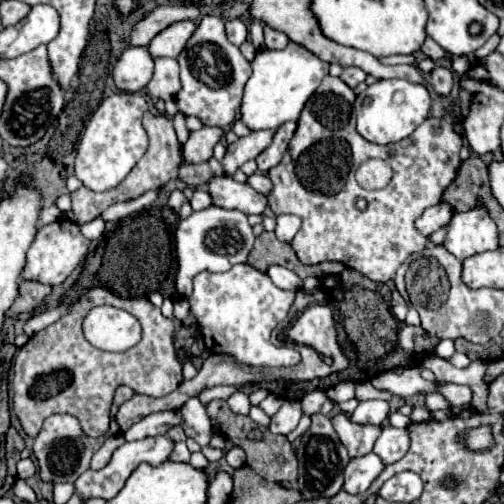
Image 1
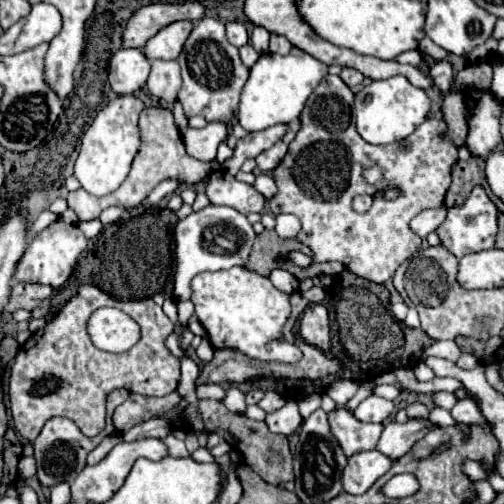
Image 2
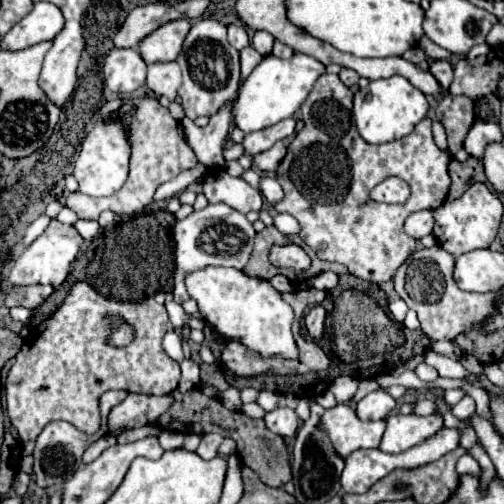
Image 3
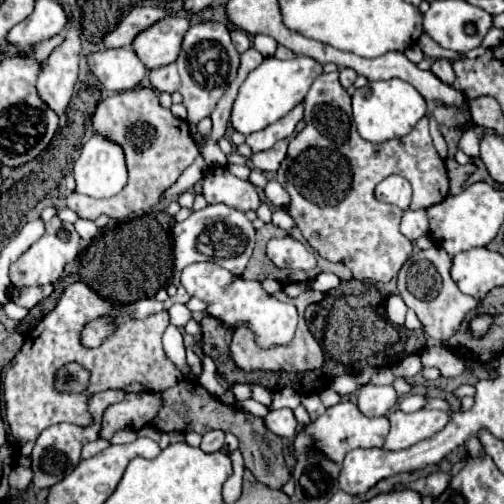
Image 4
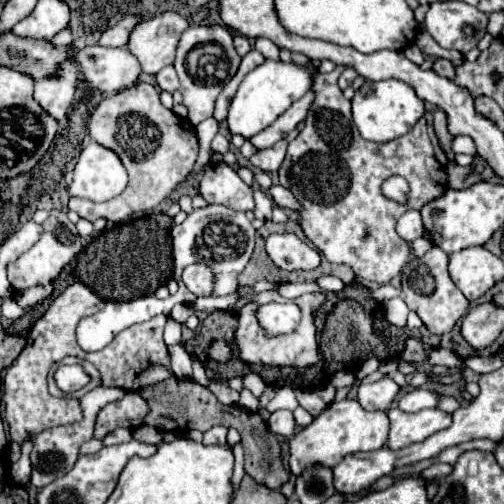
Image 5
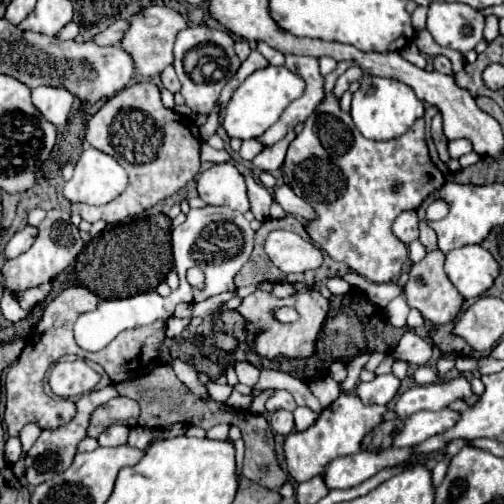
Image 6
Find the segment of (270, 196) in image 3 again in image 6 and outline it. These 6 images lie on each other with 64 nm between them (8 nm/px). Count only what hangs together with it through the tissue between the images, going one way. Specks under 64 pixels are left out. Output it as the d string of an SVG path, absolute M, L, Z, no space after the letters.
M282 184L280 188L274 190L274 198L276 198L276 202L286 210L286 214L298 216L298 218L302 218L302 220L316 220L316 218L318 218L316 212L314 212L314 208L312 208L306 200L298 198L298 196L292 192L292 188L288 188L286 184Z

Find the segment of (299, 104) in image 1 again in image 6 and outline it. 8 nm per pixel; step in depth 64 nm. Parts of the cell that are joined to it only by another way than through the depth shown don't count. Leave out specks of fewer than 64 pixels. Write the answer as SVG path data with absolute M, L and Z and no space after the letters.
M268 66L256 70L232 94L228 106L222 112L224 114L222 126L230 138L240 138L240 140L258 138L280 118L284 108L292 100L296 100L302 92L304 92L304 82L296 74L292 74L286 66Z

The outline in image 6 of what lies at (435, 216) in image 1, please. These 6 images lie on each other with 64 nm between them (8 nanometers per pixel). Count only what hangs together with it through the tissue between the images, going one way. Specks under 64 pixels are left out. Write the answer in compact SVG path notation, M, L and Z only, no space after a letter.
M414 210L402 212L402 214L396 218L396 222L394 222L394 226L392 226L392 232L394 232L394 236L396 236L400 242L404 242L404 244L414 242L414 240L418 238L418 216L416 216L416 212L414 212Z

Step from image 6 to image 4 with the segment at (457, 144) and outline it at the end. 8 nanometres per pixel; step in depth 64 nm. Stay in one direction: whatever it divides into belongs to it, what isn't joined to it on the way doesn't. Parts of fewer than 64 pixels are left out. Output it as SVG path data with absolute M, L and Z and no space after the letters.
M474 128L474 130L466 130L458 142L458 150L464 150L464 154L468 156L478 156L478 140L480 140L480 132L492 132L488 128Z

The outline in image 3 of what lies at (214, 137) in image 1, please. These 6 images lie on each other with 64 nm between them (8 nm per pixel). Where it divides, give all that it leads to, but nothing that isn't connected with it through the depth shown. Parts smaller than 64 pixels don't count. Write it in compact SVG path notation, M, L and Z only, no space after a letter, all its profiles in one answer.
M226 102L214 116L210 116L210 124L206 128L188 128L188 118L182 120L190 148L196 152L196 158L208 168L222 168L226 164L222 156L222 142L228 136L230 118L232 102Z

